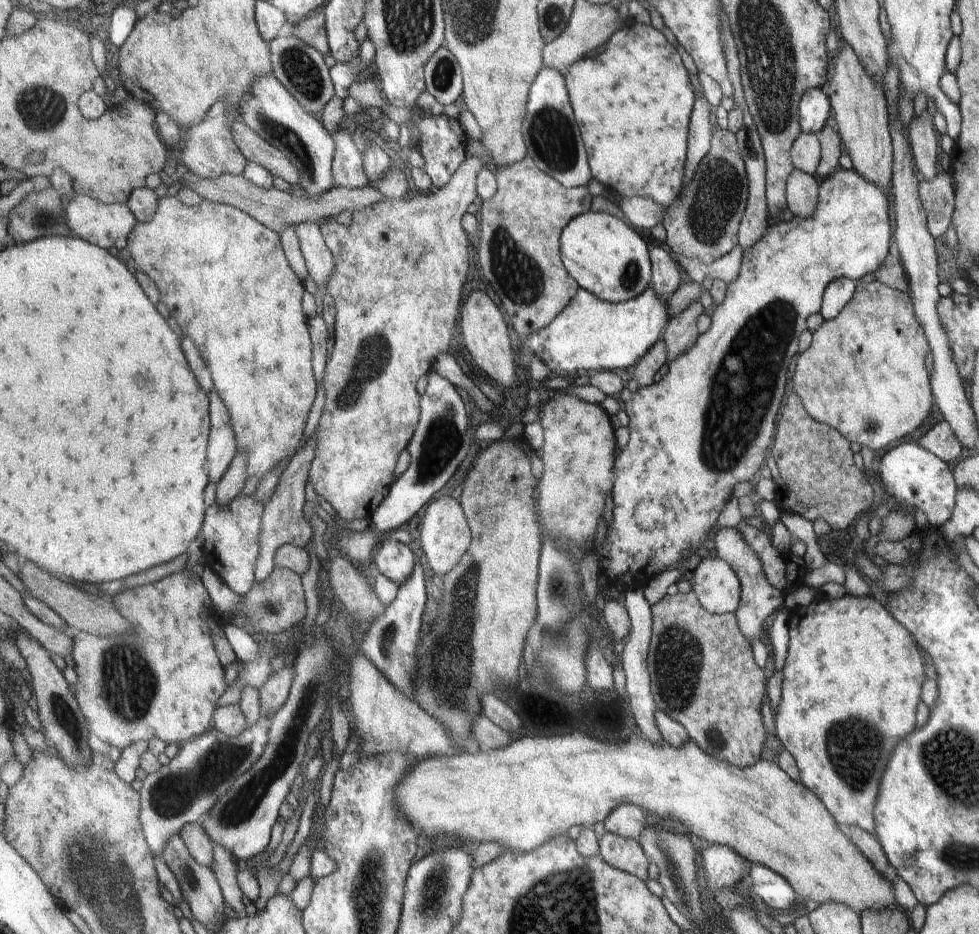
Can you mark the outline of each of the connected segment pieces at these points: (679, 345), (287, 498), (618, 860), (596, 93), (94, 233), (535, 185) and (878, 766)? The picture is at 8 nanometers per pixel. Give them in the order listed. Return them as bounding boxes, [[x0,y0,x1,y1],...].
[[662,301,704,362],[256,436,316,583],[600,832,652,882],[565,21,697,208],[64,194,138,251],[476,156,594,338],[773,595,925,838]]

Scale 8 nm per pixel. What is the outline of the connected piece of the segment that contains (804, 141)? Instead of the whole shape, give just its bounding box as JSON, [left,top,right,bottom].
[789,132,820,176]

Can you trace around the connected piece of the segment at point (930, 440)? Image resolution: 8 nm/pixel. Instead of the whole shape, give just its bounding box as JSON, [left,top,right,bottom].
[913,420,962,465]

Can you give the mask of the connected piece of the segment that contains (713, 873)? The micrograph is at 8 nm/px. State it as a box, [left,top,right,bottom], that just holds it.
[701,845,745,894]

